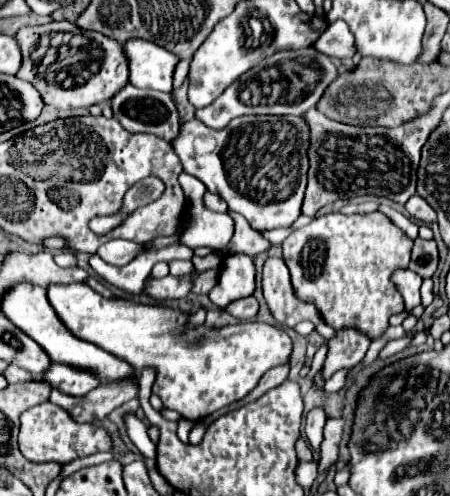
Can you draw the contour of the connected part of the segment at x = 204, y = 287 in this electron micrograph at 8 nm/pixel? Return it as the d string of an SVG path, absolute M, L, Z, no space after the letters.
M208 270L208 272L200 274L200 276L196 276L192 292L196 292L196 294L208 294L216 286L216 280L218 280L218 270Z

